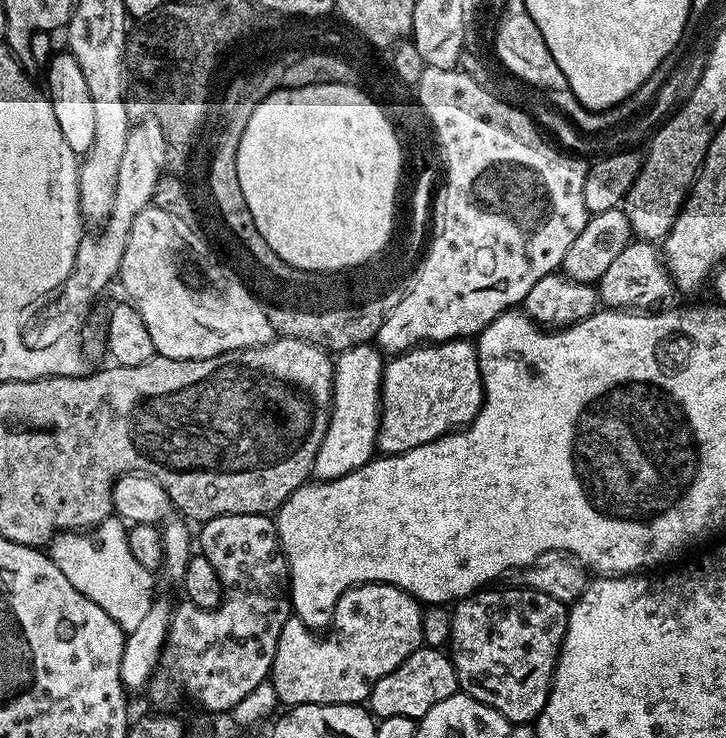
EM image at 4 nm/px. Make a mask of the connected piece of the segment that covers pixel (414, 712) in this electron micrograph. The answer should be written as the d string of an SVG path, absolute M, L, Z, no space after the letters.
M421 646L406 658L390 674L378 678L378 682L370 690L366 704L373 717L410 718L419 721L430 710L430 706L438 706L438 702L446 702L446 698L457 695L460 683L451 659L441 649Z

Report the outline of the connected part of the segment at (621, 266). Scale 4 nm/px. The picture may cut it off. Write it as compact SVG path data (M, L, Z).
M639 238L633 239L626 250L614 258L614 263L598 281L599 303L608 310L668 310L677 303L676 296L678 289L664 265L661 249L655 243Z

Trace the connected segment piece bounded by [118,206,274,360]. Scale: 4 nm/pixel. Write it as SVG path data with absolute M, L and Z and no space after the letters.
M155 206L144 208L131 223L118 275L118 285L124 291L123 299L132 304L134 310L138 310L138 318L142 318L150 334L150 342L154 342L156 355L175 360L205 360L227 352L240 352L244 348L260 348L274 339L266 310L245 288L233 287L229 296L219 296L216 292L195 288L184 281L176 265L176 252L172 249L172 239L176 236L172 227L173 218L166 210Z

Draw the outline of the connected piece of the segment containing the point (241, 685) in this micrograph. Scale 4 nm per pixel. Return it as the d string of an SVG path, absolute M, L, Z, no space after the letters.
M234 514L207 521L198 536L204 539L202 554L210 558L210 566L218 570L222 582L222 598L216 608L199 608L181 599L172 609L167 643L160 655L159 667L146 685L153 709L172 710L180 700L180 688L189 692L208 712L231 713L254 689L269 679L280 631L293 615L288 586L288 563L280 551L276 522L271 515Z

